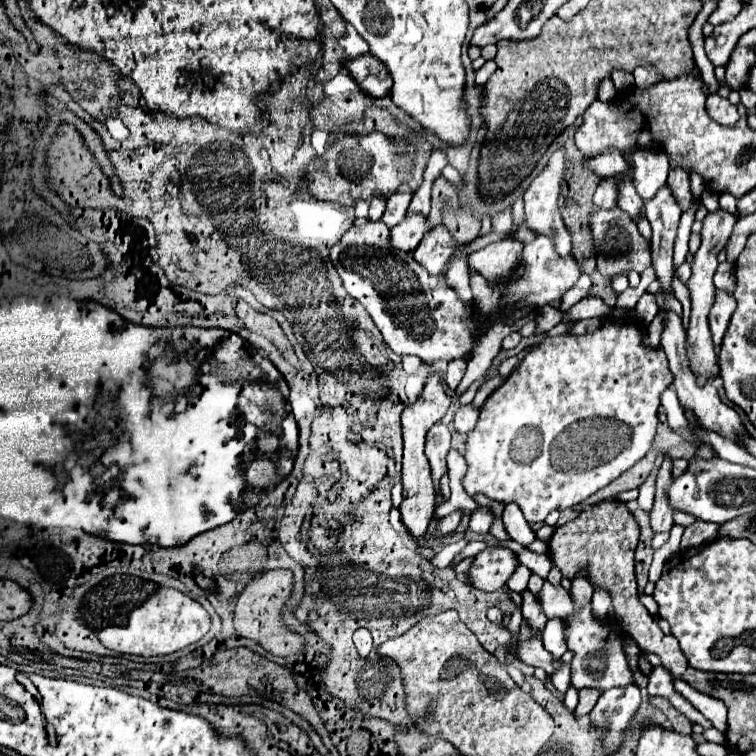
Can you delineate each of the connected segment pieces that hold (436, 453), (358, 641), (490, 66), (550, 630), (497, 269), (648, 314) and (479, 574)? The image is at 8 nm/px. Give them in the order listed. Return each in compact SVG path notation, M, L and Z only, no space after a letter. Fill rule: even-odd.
M437 423L429 429L425 437L425 455L431 463L431 479L435 487L435 505L441 505L445 501L441 493L441 477L447 473L447 453L449 453L449 443L451 443L451 431L447 425Z
M357 629L353 635L353 641L355 641L355 647L357 647L361 657L367 657L369 651L373 649L373 639L371 639L371 633L367 629Z
M494 60L487 61L476 71L475 83L477 83L477 85L484 85L496 69L497 65Z
M553 617L551 621L547 621L545 629L543 629L543 645L545 649L553 655L553 657L561 657L567 651L567 643L565 643L565 633L563 627L565 621L561 621L559 617Z
M513 235L489 243L487 247L469 255L469 271L479 271L487 281L499 281L503 277L509 277L519 265L523 247L523 241L515 239Z
M645 293L645 295L639 299L639 303L635 305L635 311L637 311L639 319L641 319L645 325L649 325L649 323L653 321L653 317L657 315L657 311L659 311L659 307L657 307L657 303L655 303L655 297L653 297L651 293Z
M487 547L475 555L473 567L467 571L471 585L483 591L501 589L517 567L517 555L505 547Z

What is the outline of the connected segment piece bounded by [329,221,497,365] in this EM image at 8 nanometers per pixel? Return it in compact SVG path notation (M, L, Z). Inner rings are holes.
M383 221L351 227L331 249L329 257L347 293L367 309L383 333L385 343L395 353L417 355L425 363L439 365L467 357L497 313L481 313L475 305L467 307L457 291L447 285L443 275L429 275L423 271L423 265L413 259L413 253L395 249L389 233L391 229ZM467 311L471 311L475 319L475 329L467 327Z

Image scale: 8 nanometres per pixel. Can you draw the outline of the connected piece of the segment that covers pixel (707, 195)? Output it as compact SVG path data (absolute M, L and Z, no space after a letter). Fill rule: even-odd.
M706 188L701 195L701 202L708 212L716 212L719 209L719 193Z

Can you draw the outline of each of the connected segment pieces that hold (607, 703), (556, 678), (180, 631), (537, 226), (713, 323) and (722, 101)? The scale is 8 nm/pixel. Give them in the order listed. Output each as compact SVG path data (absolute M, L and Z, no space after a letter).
M629 683L625 687L613 687L599 697L597 705L591 711L591 721L611 729L611 733L603 737L603 745L609 751L619 749L621 731L633 719L639 703L641 703L641 689L635 683Z
M559 667L559 671L555 671L555 675L551 677L551 683L559 693L565 693L569 687L569 671L563 671L563 667Z
M161 587L153 597L149 597L143 605L139 605L129 615L127 621L119 621L99 631L99 641L117 655L129 653L129 655L151 657L151 655L167 655L191 643L197 643L209 629L211 629L211 617L201 603L197 603L195 599L177 589Z
M563 147L555 149L547 161L547 165L543 167L543 171L531 181L531 185L527 187L523 201L525 201L525 225L541 235L551 235L557 241L557 251L559 255L567 255L571 251L571 233L561 217L559 211L559 191L561 191L561 179L565 175L565 167L567 167L567 151Z
M717 291L715 295L715 303L711 307L709 313L709 327L711 327L711 335L713 335L713 343L719 349L723 335L727 331L727 325L731 321L731 315L735 311L735 299L733 295L725 293L725 291Z
M711 93L707 97L707 111L709 111L711 119L715 119L721 125L733 125L739 121L737 107L729 99L721 97L719 93Z

